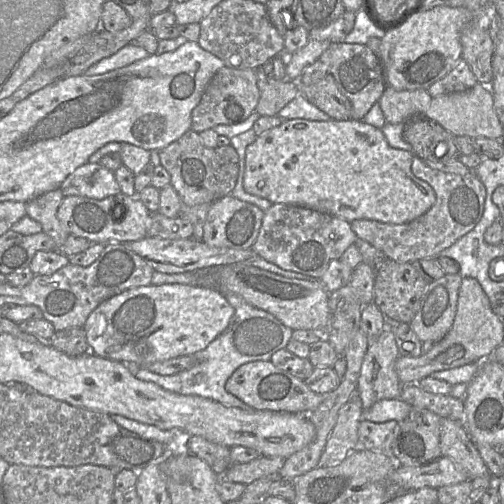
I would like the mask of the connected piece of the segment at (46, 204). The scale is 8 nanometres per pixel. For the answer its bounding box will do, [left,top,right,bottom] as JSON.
[26,190,70,250]

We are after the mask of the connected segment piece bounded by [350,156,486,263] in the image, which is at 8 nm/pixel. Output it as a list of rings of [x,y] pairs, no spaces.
[[[417,156],[412,160],[411,170],[415,177],[427,182],[435,192],[435,203],[426,213],[404,224],[388,224],[367,219],[358,219],[350,223],[357,238],[370,243],[382,251],[389,260],[398,263],[412,263],[425,258],[437,259],[441,251],[470,232],[484,212],[486,188],[474,173],[445,173],[429,168]]]

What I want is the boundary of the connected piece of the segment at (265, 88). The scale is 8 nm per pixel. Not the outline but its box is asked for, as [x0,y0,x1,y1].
[254,68,301,117]

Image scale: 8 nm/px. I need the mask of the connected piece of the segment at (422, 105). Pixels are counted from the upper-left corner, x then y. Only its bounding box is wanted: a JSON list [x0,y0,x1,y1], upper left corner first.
[379,85,432,123]

